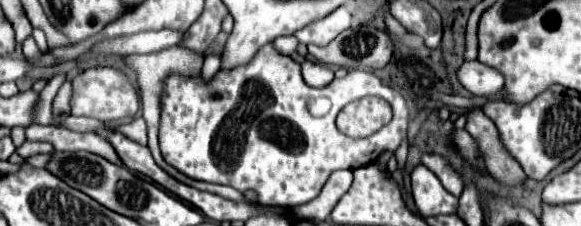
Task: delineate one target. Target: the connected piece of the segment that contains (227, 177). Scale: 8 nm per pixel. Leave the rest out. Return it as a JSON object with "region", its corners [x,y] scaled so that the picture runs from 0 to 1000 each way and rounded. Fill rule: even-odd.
{"region":[[[466,190],[449,208],[439,252],[425,279],[425,288],[411,288],[404,305],[394,305],[394,314],[377,314],[370,323],[360,358],[353,358],[346,341],[346,314],[336,332],[336,341],[315,341],[315,332],[291,332],[284,358],[281,358],[281,429],[277,429],[277,553],[274,553],[274,642],[277,642],[277,677],[281,677],[281,704],[298,730],[301,748],[308,748],[312,765],[318,765],[322,783],[329,792],[339,792],[339,801],[356,801],[356,810],[377,810],[377,819],[398,819],[404,827],[408,845],[422,854],[422,845],[439,845],[442,854],[442,898],[446,907],[456,907],[456,916],[508,916],[508,907],[522,907],[535,881],[542,881],[552,845],[552,827],[559,819],[559,801],[566,792],[566,774],[577,757],[577,748],[614,748],[614,739],[628,739],[632,721],[645,721],[649,695],[659,677],[659,668],[680,668],[694,615],[701,615],[701,562],[704,562],[704,482],[701,482],[701,456],[694,438],[694,420],[666,376],[659,376],[642,323],[635,314],[625,314],[625,305],[614,305],[614,314],[601,314],[597,341],[590,350],[573,350],[566,376],[559,385],[532,385],[522,341],[518,341],[518,288],[511,288],[511,270],[504,270],[501,252],[494,243],[484,243],[477,235]],[[632,420],[645,420],[645,429],[656,429],[663,447],[673,456],[676,473],[676,527],[670,553],[663,553],[659,571],[652,571],[649,588],[642,588],[639,606],[628,606],[628,615],[604,615],[604,606],[594,606],[590,588],[580,580],[577,562],[577,518],[580,500],[604,447],[614,447],[614,438],[625,438]]]}

